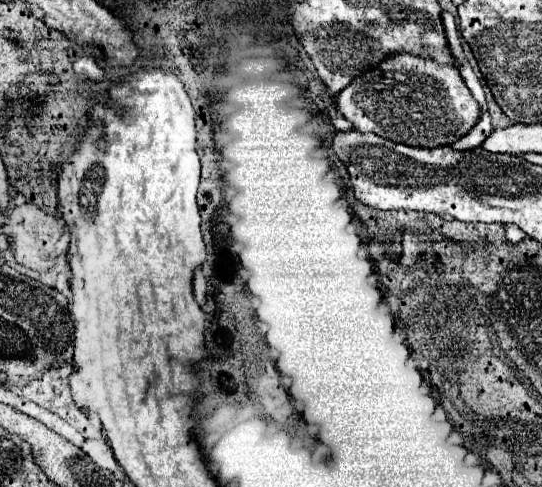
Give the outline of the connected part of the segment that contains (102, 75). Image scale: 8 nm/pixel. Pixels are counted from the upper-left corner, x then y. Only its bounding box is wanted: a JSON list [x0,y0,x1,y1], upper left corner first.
[72,55,106,83]

